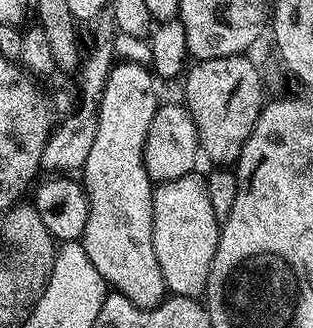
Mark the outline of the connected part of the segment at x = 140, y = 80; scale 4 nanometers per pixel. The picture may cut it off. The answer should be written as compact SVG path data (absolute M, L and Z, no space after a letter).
M128 60L118 61L111 76L107 76L95 144L91 144L91 152L87 152L83 167L89 215L87 228L79 239L87 252L87 260L95 264L101 279L116 293L127 296L127 300L144 310L160 306L167 297L153 243L154 183L144 160L147 132L159 105L153 82L155 78L148 65Z

